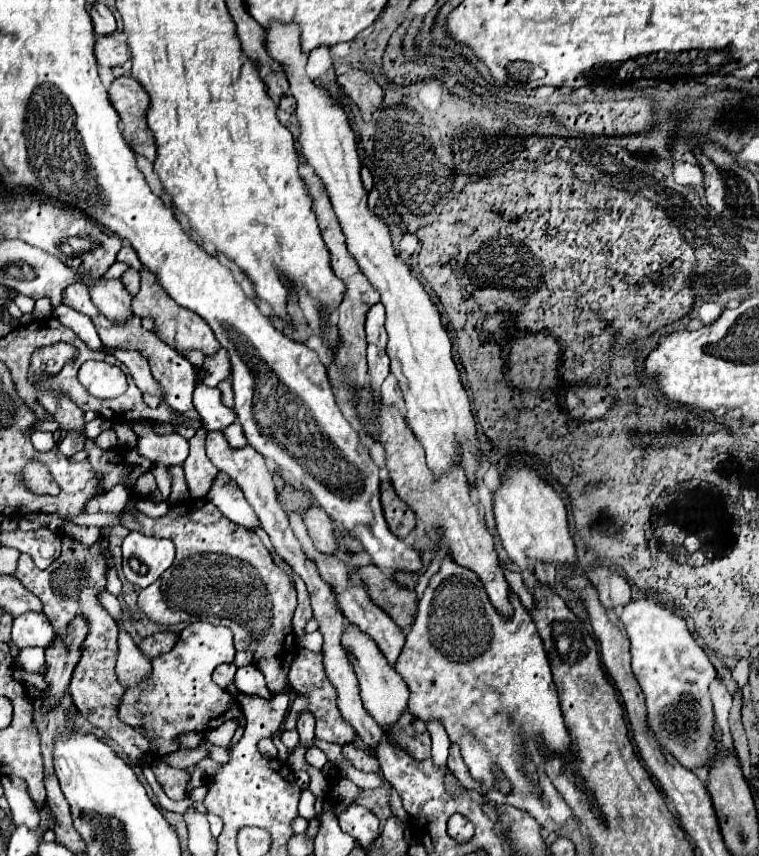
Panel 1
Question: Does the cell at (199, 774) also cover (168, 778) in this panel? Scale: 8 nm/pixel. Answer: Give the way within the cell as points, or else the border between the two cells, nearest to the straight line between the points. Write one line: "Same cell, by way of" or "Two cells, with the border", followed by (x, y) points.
Two cells, with the border (187, 769), (188, 771), (190, 771), (191, 775), (188, 787), (186, 789), (187, 798)

